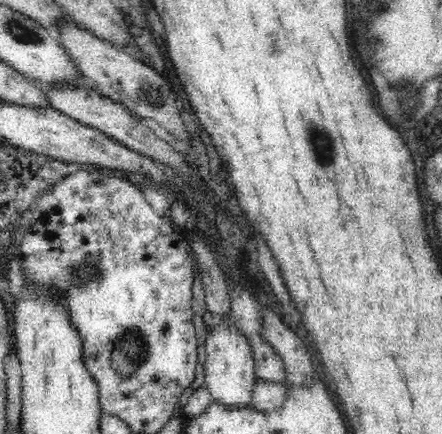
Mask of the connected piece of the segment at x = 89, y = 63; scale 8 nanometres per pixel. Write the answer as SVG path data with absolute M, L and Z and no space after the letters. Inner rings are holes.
M62 20L58 28L58 44L66 51L68 59L80 73L95 83L95 88L103 95L109 96L112 101L122 103L130 112L142 118L156 120L173 137L184 143L189 136L184 125L178 102L175 101L170 86L163 75L154 71L144 62L141 62L134 53L120 49L104 39L96 37L84 27L76 26L75 22Z

